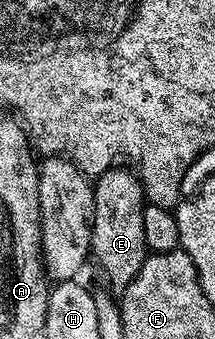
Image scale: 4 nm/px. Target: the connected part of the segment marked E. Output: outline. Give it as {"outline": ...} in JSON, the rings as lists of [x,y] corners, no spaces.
{"outline":[[[118,168],[104,170],[93,182],[94,219],[90,223],[90,252],[93,260],[98,260],[107,283],[111,285],[109,288],[121,295],[128,283],[136,279],[148,256],[144,243],[144,206],[148,202],[142,195],[142,182],[138,180],[137,172]]]}

